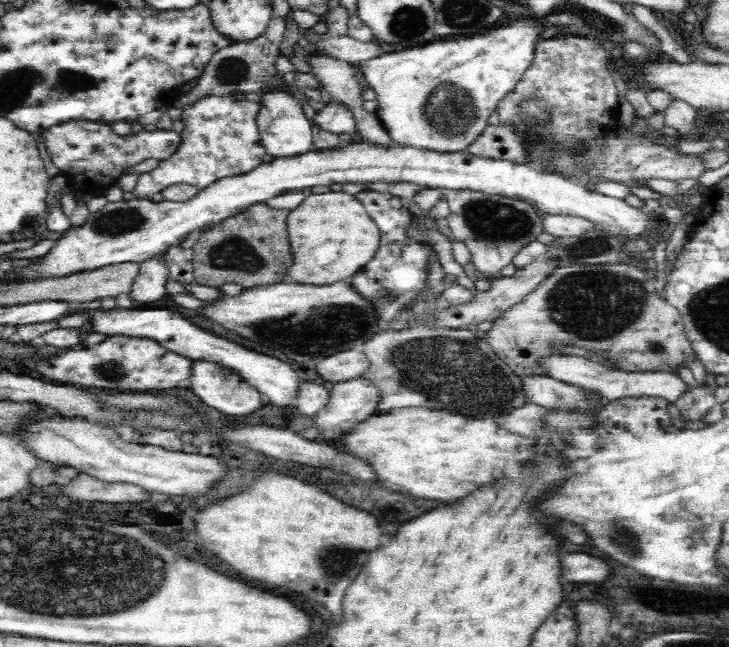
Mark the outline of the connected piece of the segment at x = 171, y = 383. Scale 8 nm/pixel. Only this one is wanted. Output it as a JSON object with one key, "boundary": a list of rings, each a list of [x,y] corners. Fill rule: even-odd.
{"boundary":[[[114,334],[94,347],[44,359],[38,364],[38,370],[47,378],[56,378],[60,382],[72,382],[79,388],[102,388],[104,390],[156,391],[176,386],[190,387],[194,360],[162,346],[153,338],[140,338],[127,334]]]}

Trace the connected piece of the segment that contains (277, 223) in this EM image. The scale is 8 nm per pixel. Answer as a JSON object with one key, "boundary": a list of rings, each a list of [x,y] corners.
{"boundary":[[[258,202],[196,236],[193,244],[195,281],[214,288],[224,284],[240,284],[247,290],[289,280],[295,263],[288,232],[290,211],[272,208],[267,202]]]}

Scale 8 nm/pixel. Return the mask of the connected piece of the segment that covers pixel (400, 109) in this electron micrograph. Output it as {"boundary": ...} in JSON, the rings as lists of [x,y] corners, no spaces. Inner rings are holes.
{"boundary":[[[524,19],[524,22],[508,23],[486,36],[455,41],[436,40],[410,49],[405,48],[401,52],[384,53],[379,58],[365,61],[364,76],[376,92],[378,102],[374,114],[389,138],[400,147],[442,154],[466,150],[484,134],[490,114],[494,114],[498,103],[514,90],[516,83],[530,66],[535,56],[534,45],[545,25]]]}

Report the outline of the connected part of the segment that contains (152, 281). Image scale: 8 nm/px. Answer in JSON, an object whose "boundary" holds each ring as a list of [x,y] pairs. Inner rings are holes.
{"boundary":[[[167,252],[140,263],[140,274],[134,279],[129,296],[138,302],[156,302],[166,291],[170,266],[166,262]]]}

